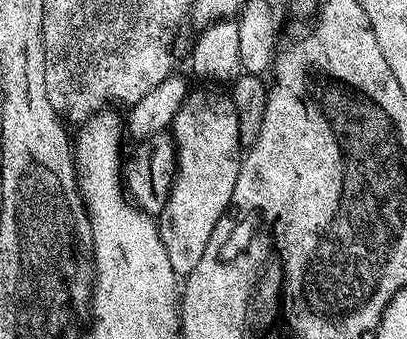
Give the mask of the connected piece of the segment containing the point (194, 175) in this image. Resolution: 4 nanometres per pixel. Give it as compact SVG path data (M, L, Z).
M193 89L174 117L170 134L178 154L178 168L157 223L168 262L176 272L190 269L204 254L212 230L233 201L242 159L242 127L229 95Z

